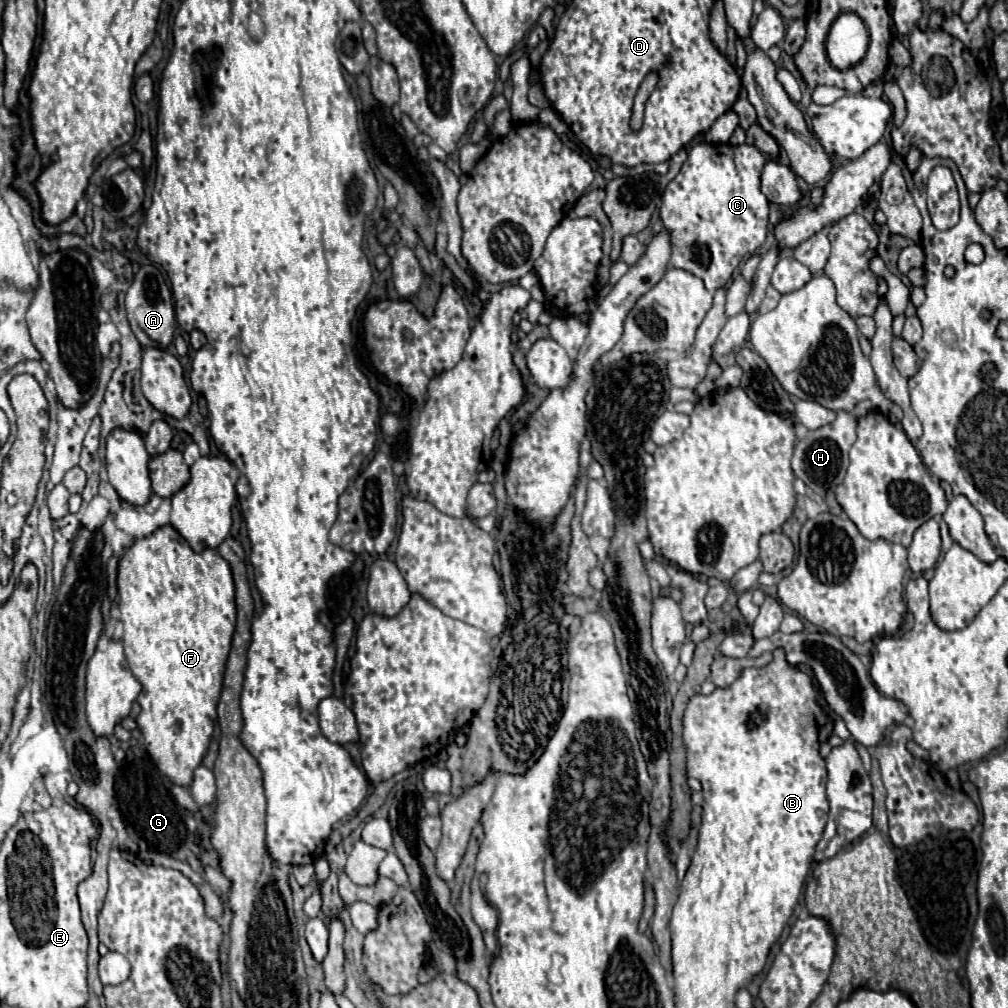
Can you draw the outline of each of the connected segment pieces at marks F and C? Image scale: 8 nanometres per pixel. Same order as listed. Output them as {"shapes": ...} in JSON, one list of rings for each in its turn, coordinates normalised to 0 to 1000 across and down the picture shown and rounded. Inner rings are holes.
{"shapes":[[[[162,522],[158,526],[154,526],[150,532],[142,534],[142,536],[134,536],[134,540],[130,544],[126,544],[120,552],[120,558],[118,558],[118,571],[116,571],[116,583],[118,583],[118,591],[120,591],[120,597],[118,597],[118,605],[120,605],[120,611],[118,615],[122,617],[122,643],[124,643],[124,653],[126,653],[126,659],[132,667],[132,671],[142,679],[142,687],[138,688],[136,696],[140,700],[140,706],[136,710],[136,720],[144,732],[144,740],[146,740],[146,746],[150,750],[150,754],[156,758],[156,762],[172,776],[172,778],[178,778],[178,780],[188,780],[191,776],[191,766],[193,762],[201,756],[201,750],[205,748],[205,742],[207,742],[207,732],[211,728],[211,712],[209,710],[215,710],[215,696],[217,696],[217,690],[219,690],[221,683],[221,671],[223,669],[223,657],[225,657],[225,651],[227,651],[227,645],[229,645],[229,631],[231,631],[231,625],[233,625],[233,587],[231,587],[231,571],[229,571],[229,563],[227,560],[215,550],[215,546],[209,546],[209,544],[203,544],[201,548],[191,548],[188,544],[188,540],[180,534],[180,530],[170,524],[170,522]]],[[[691,143],[684,149],[674,173],[658,192],[656,218],[666,228],[666,264],[678,266],[699,280],[703,290],[719,286],[733,260],[759,240],[763,200],[755,190],[757,153],[743,143]]]]}

